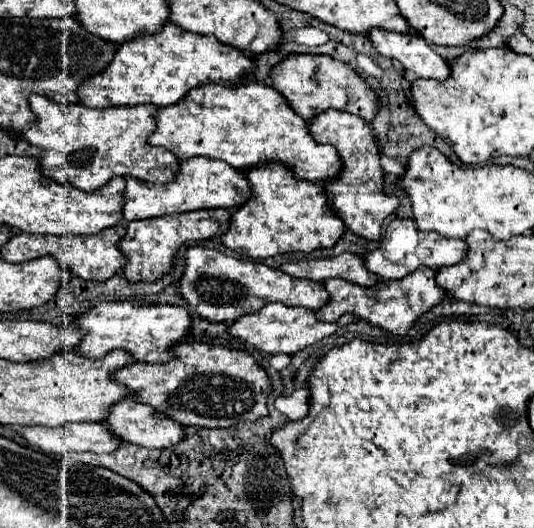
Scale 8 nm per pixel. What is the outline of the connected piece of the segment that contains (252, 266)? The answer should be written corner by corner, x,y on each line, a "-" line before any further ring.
202,245
186,249
186,271
180,281
180,295
186,299
192,311
212,323
232,323
238,317
260,311
272,301
284,305
302,305
314,311
330,301
330,295
322,283
302,281
286,275
282,269
272,269
266,263
234,259

